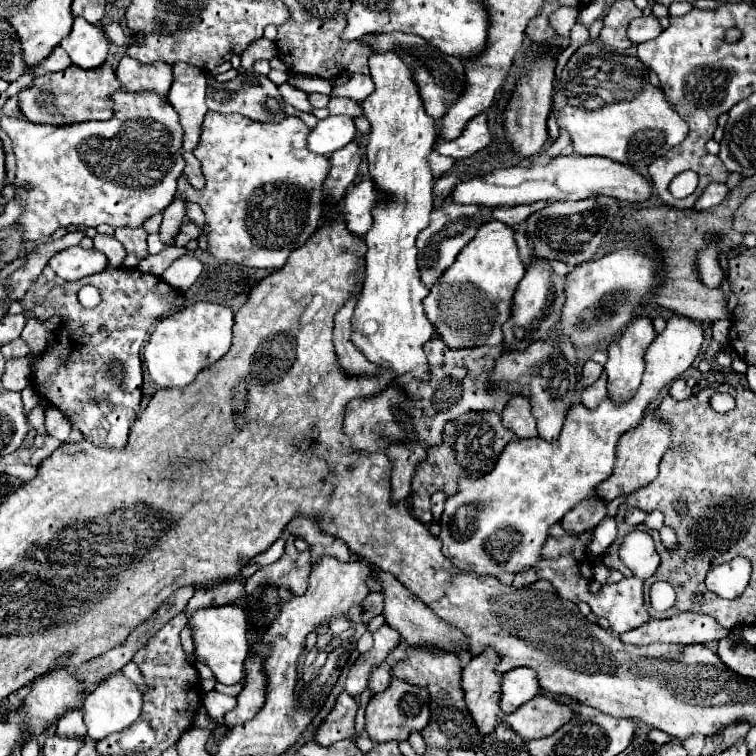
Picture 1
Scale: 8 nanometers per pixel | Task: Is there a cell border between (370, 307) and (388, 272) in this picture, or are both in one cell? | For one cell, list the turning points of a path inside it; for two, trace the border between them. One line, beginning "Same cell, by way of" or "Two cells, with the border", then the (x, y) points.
Same cell, by way of (387, 283)

